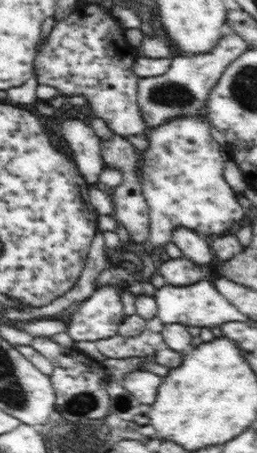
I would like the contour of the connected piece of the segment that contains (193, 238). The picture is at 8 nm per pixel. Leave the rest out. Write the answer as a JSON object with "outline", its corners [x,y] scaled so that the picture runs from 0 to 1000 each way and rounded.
{"outline":[[[685,503],[669,532],[712,556],[716,570],[755,585],[802,587],[837,576],[837,561],[813,545],[813,528],[728,503]]]}

